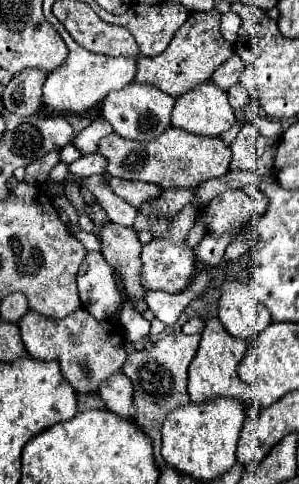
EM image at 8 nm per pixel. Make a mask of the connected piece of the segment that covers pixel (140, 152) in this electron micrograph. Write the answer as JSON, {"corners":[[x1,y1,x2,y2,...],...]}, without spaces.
{"corners":[[170,126,164,134,160,134,158,138,150,142,132,142,116,134,108,134,98,142,96,152,106,158,108,162,106,172,110,172,112,176,124,178,124,180,150,182,160,188,198,186,200,182,222,176,230,170,228,168,230,166,230,146,222,144,220,138,194,136,174,126]]}

